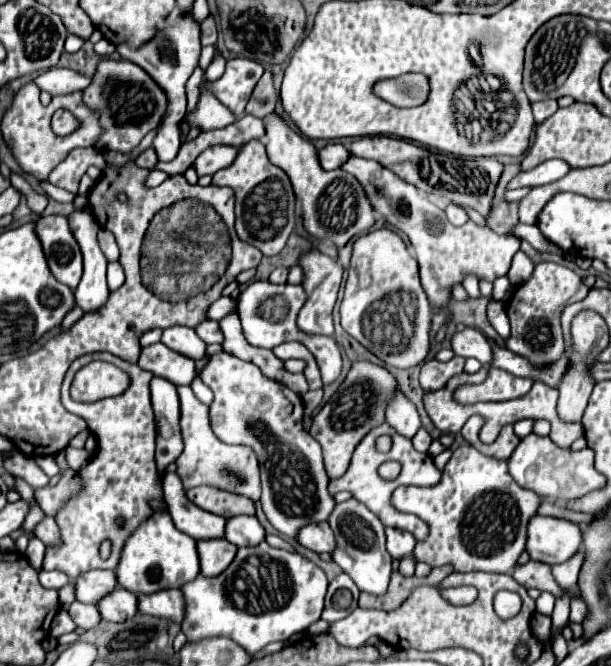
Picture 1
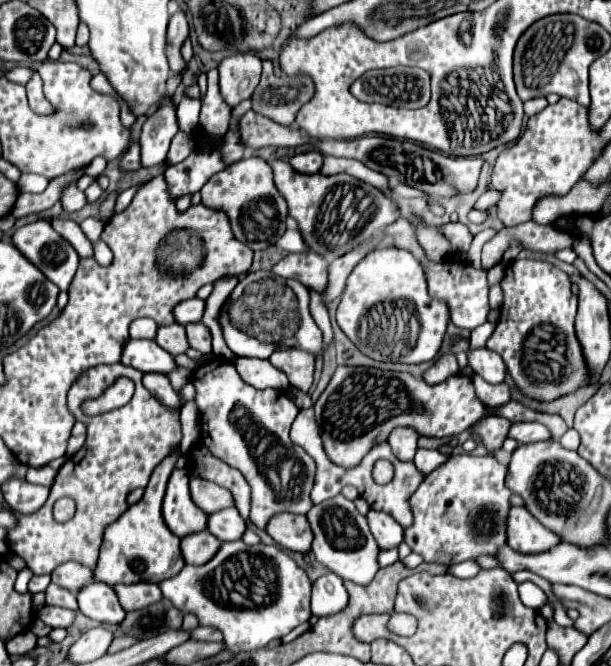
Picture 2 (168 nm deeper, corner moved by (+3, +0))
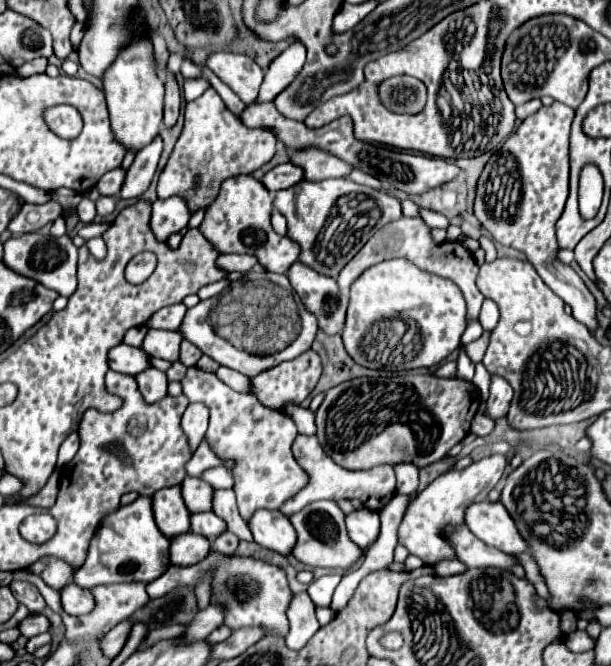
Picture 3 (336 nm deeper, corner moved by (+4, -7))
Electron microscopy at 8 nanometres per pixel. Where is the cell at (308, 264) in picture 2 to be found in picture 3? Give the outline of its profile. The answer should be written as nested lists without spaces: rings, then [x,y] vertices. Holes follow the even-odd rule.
[[[301,261],[293,263],[285,275],[301,297],[303,305],[317,317],[319,327],[329,335],[341,333],[349,299],[337,287],[337,281],[315,273],[315,269],[303,265]]]

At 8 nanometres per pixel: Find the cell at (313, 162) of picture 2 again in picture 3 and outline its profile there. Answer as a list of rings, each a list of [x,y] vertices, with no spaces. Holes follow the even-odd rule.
[[[283,163],[283,165],[277,165],[273,167],[265,177],[263,177],[263,185],[275,193],[279,189],[287,189],[299,181],[305,179],[305,173],[301,167],[293,165],[293,163]]]

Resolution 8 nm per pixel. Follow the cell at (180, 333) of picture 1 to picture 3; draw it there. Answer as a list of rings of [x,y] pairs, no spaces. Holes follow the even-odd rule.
[[[149,329],[145,341],[143,341],[143,349],[151,355],[151,357],[159,357],[159,359],[167,359],[167,361],[177,361],[179,359],[179,345],[183,341],[183,335],[179,331],[165,331],[165,329]]]

